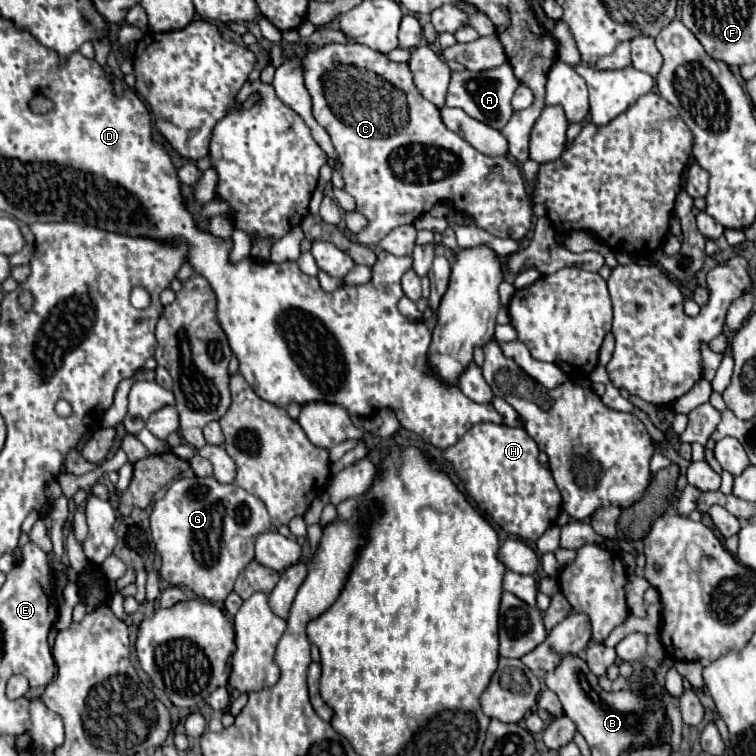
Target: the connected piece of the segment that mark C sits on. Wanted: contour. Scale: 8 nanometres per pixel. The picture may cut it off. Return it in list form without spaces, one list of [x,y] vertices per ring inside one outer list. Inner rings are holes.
[[[330,43],[304,53],[300,57],[300,65],[304,73],[304,85],[312,97],[312,115],[330,133],[340,155],[342,177],[346,183],[344,191],[356,199],[356,209],[368,219],[368,227],[356,235],[358,243],[368,247],[378,245],[386,233],[400,225],[414,223],[418,215],[428,213],[440,201],[450,201],[456,211],[468,213],[478,227],[496,237],[520,241],[526,235],[532,219],[532,203],[520,169],[506,157],[488,159],[460,135],[446,129],[438,107],[426,101],[412,83],[408,63],[394,63],[386,59],[386,55],[366,45]],[[488,165],[490,169],[500,171],[498,179],[488,181]]]

